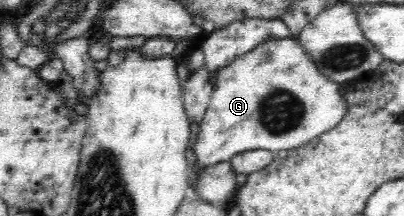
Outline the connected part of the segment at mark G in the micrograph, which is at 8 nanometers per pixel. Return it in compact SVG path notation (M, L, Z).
M293 38L266 40L254 50L243 54L229 65L218 70L213 79L213 92L205 111L200 132L194 144L196 164L190 166L188 184L196 192L196 171L230 161L236 154L250 150L268 150L273 154L305 145L314 137L320 137L346 116L347 103L340 95L340 86L322 76L310 57Z

